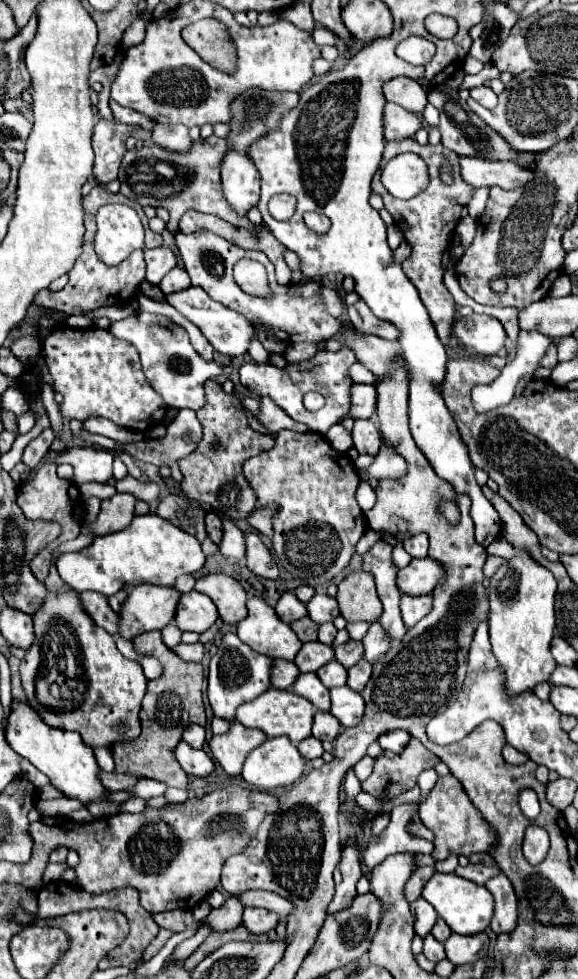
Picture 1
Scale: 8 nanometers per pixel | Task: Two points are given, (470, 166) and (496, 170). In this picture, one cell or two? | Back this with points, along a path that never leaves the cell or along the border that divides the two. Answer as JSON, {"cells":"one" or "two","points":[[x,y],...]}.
{"cells":"one","points":[[483,168]]}

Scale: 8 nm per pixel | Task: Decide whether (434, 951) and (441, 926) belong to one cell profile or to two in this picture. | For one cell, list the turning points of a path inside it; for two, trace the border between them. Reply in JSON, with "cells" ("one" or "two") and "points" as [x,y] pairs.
{"cells":"two","points":[[431,932],[433,934],[433,937],[437,939],[438,942],[444,944]]}

